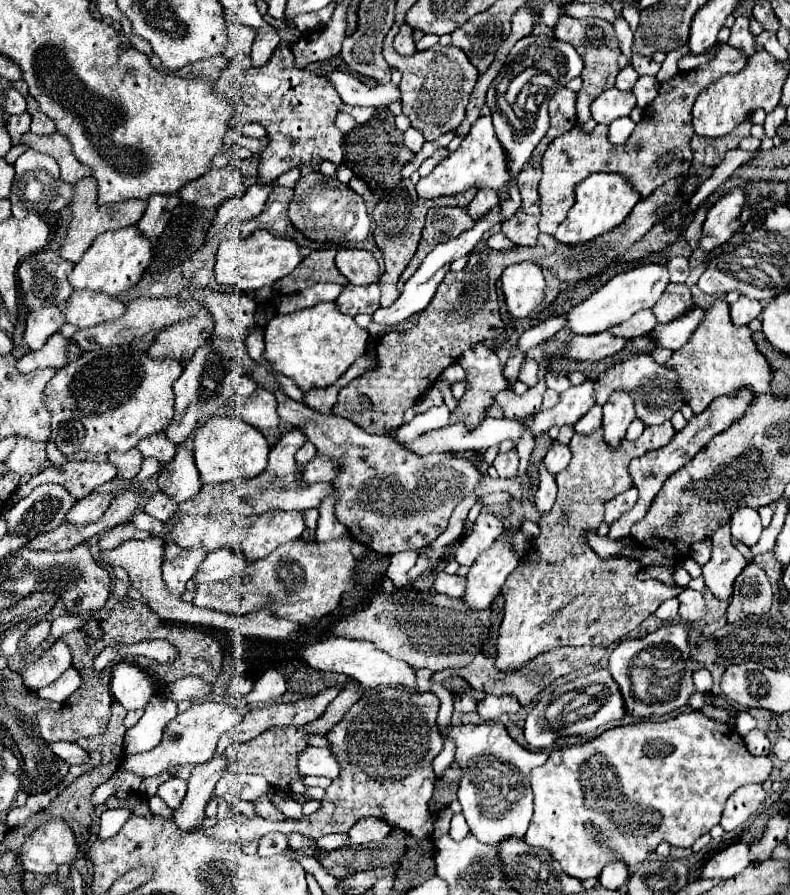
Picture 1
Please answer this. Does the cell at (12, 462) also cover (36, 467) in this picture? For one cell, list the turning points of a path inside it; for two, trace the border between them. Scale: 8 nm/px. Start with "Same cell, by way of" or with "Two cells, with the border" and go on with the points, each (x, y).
Same cell, by way of (24, 462)

